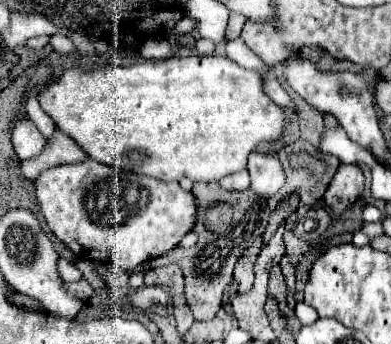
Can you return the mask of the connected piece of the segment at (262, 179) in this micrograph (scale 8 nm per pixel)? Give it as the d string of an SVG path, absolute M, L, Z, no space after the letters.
M249 155L249 175L251 175L251 189L259 195L275 195L283 183L285 173L277 155Z

